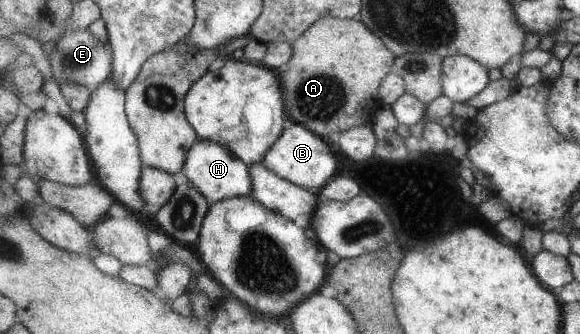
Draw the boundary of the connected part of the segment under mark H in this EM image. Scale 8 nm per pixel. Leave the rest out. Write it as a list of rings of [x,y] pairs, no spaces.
[[[200,139],[192,146],[188,152],[181,178],[192,183],[212,204],[220,202],[222,199],[248,198],[248,195],[253,195],[254,182],[251,166],[244,163],[240,157],[236,157],[228,147],[224,147],[216,141],[210,141],[210,139]]]

